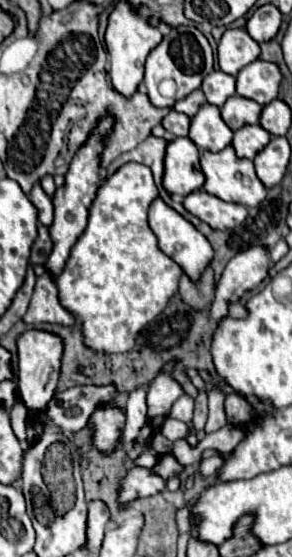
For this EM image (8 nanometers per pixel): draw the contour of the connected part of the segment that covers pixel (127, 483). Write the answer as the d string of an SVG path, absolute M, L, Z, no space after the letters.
M128 467L126 475L118 483L118 505L124 507L138 497L150 497L160 493L166 481L146 467Z

